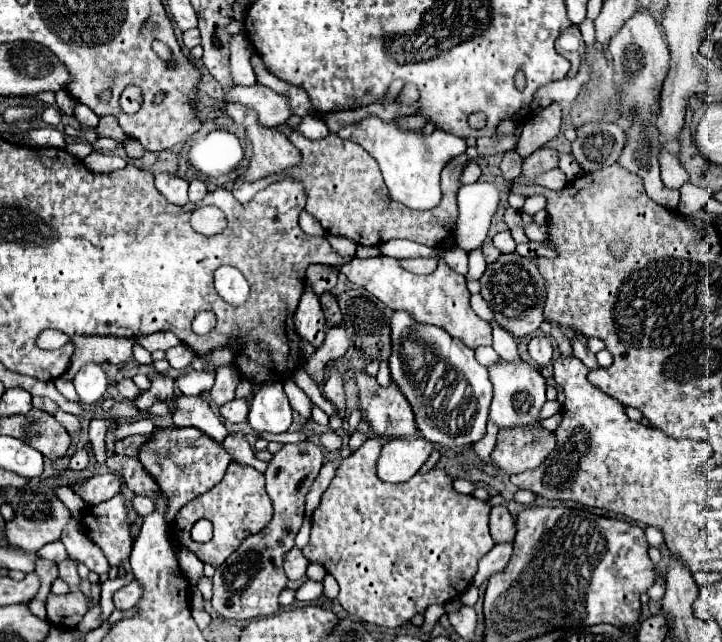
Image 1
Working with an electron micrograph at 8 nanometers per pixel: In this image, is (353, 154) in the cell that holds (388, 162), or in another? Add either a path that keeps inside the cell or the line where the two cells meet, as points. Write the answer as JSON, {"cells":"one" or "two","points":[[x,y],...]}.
{"cells":"two","points":[[337,134],[339,138],[350,140],[362,146],[377,161],[386,184],[386,189],[389,189],[390,197],[395,201]]}

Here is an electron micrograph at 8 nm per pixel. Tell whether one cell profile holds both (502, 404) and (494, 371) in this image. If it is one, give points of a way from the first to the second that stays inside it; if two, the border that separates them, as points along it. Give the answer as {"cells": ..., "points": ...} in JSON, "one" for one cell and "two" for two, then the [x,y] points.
{"cells":"one","points":[[501,388]]}

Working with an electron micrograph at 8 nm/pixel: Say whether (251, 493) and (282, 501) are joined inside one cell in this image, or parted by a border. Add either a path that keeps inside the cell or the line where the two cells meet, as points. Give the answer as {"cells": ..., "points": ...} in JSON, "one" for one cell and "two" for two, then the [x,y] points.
{"cells":"two","points":[[219,566],[222,566],[249,536],[261,532],[272,520],[274,510],[271,499],[266,491],[264,473]]}

